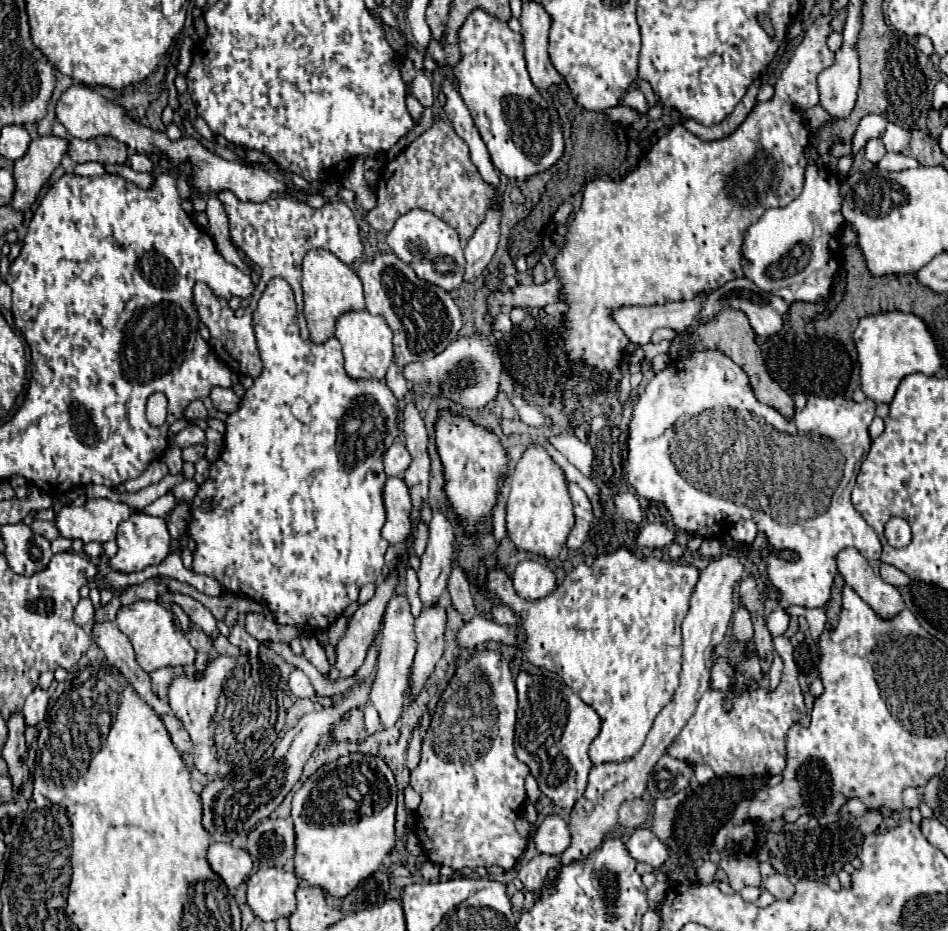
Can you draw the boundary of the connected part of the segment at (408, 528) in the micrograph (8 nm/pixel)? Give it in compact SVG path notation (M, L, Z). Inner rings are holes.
M388 477L384 485L384 505L386 505L386 523L382 527L382 537L390 545L404 543L412 535L412 499L408 487L400 477Z

